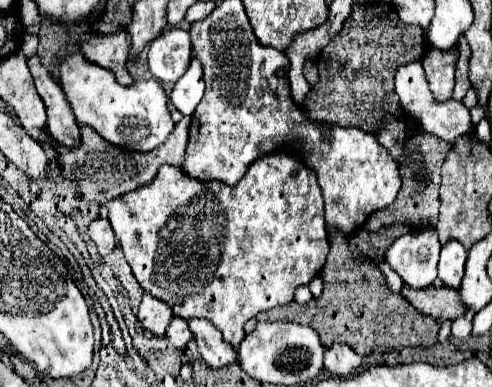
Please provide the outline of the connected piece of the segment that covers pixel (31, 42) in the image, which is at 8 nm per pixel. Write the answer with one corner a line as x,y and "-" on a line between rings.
24,34
21,50
29,58
37,53
38,37
32,34

